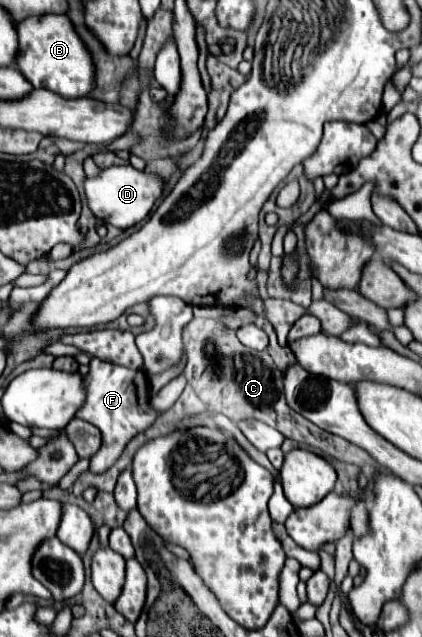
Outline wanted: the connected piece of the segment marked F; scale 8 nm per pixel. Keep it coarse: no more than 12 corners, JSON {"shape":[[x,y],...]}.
{"shape":[[91,358],[77,418],[101,432],[91,472],[157,420],[143,370]]}

